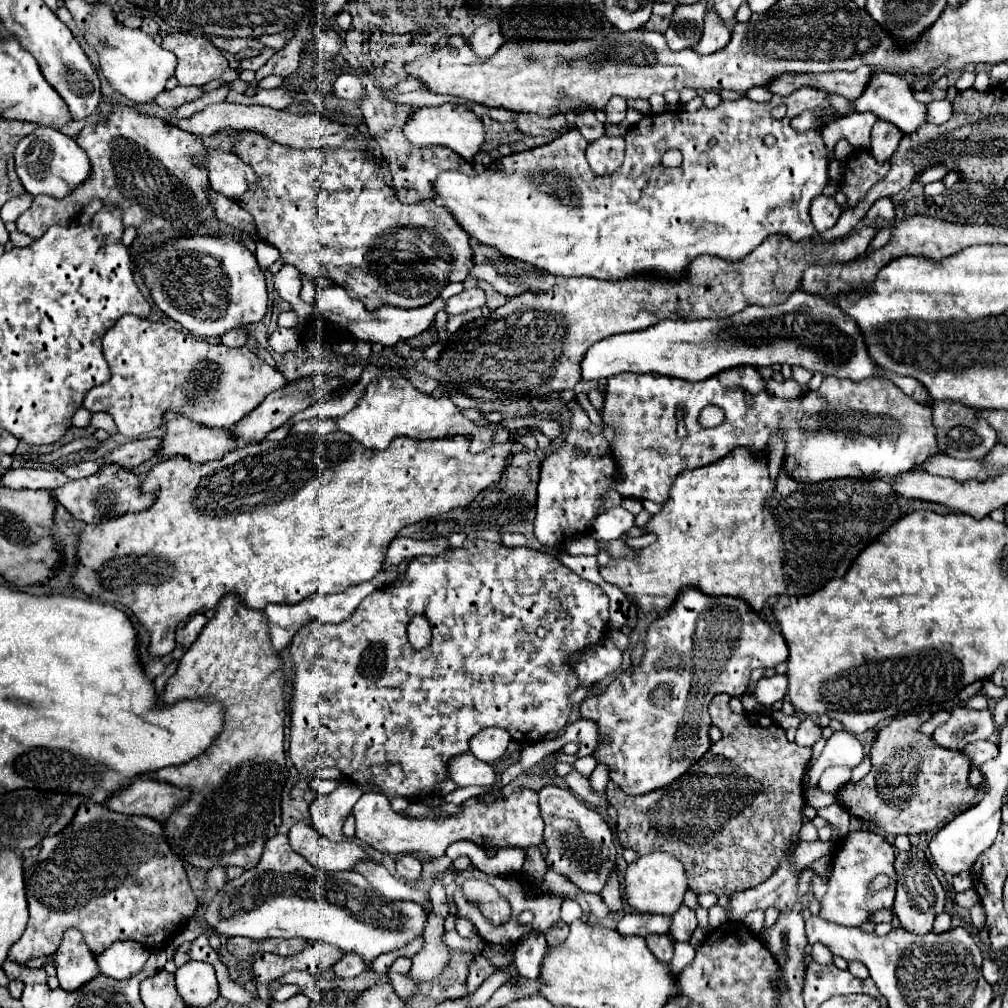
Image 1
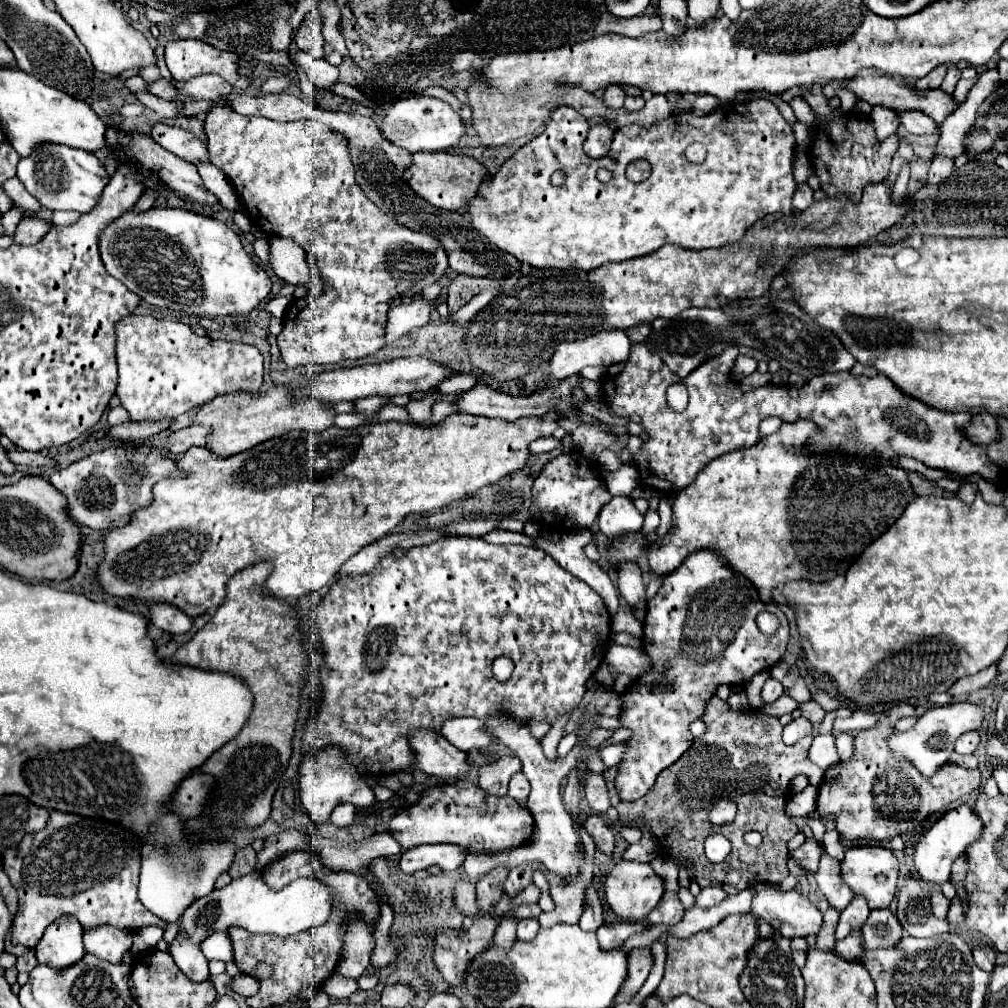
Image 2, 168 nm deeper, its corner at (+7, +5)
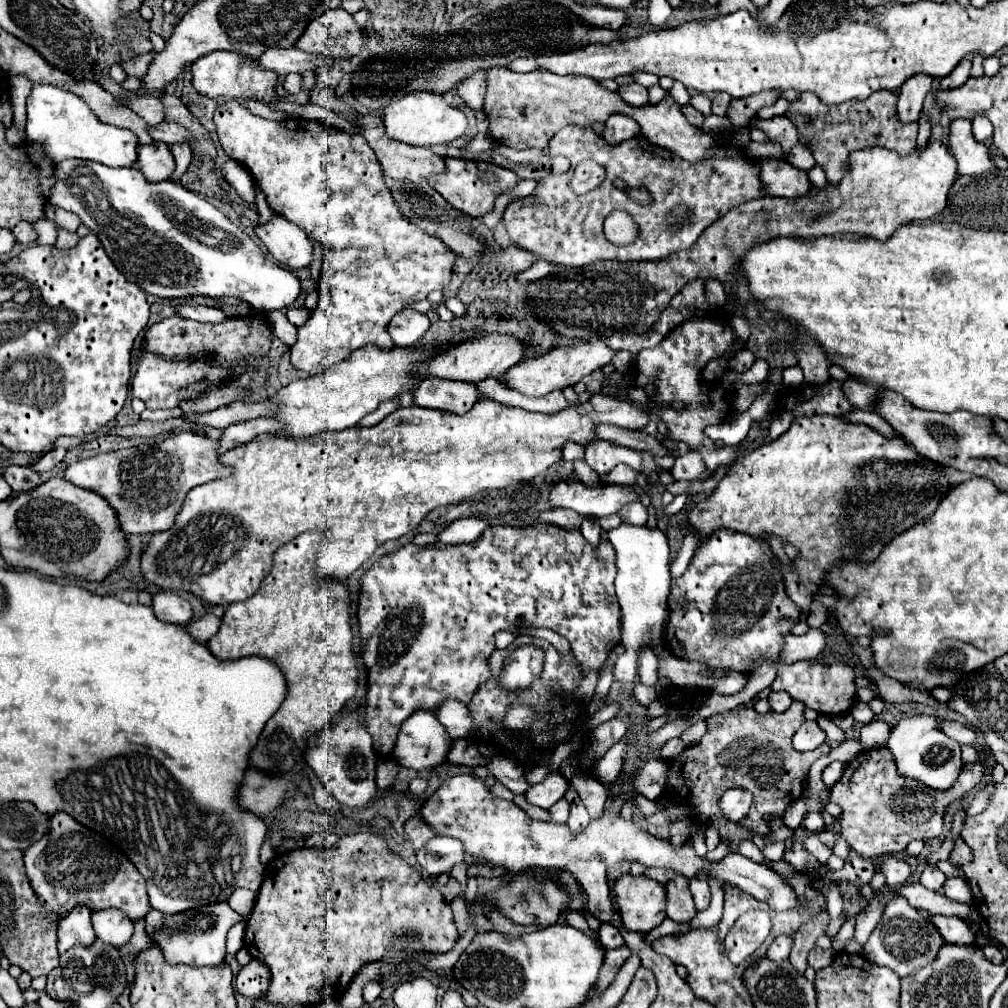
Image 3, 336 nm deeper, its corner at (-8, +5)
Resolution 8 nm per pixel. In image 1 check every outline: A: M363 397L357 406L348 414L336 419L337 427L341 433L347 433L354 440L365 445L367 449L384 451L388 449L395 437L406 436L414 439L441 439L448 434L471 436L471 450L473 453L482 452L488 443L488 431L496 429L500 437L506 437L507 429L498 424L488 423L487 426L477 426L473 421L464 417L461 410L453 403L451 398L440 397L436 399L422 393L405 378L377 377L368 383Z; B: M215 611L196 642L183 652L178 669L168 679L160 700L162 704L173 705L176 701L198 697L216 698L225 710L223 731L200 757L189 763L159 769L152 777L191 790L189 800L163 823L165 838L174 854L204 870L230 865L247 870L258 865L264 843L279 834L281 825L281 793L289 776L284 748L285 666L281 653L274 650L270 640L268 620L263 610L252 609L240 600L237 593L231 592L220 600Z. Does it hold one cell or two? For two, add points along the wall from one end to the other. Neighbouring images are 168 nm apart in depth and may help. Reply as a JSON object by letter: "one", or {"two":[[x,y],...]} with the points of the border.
{"A":"one","B":"one"}

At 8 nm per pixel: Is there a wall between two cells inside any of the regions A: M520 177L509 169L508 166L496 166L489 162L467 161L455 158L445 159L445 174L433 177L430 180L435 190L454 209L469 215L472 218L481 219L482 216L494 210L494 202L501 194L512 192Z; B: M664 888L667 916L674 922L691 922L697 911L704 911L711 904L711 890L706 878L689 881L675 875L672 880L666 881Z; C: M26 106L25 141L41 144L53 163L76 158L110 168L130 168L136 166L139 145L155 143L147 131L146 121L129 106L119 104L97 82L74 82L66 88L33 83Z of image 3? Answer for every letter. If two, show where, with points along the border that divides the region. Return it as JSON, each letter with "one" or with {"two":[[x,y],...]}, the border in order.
{"A":"one","B":{"two":[[688,880],[687,887],[691,893],[694,907],[697,910]]},"C":{"two":[[66,89],[75,93],[101,120],[108,124],[112,123],[129,129],[139,144]]}}

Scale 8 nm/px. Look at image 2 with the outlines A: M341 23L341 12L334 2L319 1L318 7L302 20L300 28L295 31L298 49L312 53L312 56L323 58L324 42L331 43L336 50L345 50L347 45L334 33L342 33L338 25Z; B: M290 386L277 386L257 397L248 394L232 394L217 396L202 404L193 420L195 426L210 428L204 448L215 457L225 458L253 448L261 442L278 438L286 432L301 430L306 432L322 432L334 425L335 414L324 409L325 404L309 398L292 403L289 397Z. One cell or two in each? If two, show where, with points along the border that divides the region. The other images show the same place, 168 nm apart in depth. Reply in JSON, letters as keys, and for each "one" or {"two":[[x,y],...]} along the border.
{"A":{"two":[[318,7],[321,15],[320,34],[324,41]]},"B":"one"}

